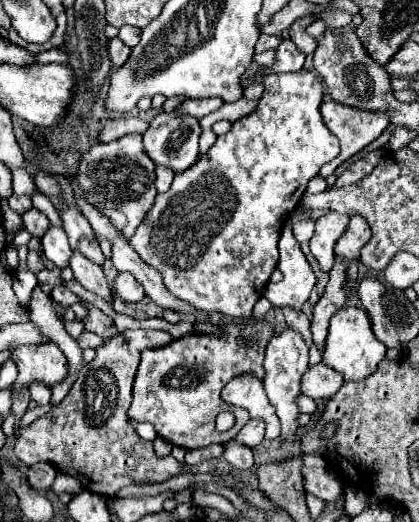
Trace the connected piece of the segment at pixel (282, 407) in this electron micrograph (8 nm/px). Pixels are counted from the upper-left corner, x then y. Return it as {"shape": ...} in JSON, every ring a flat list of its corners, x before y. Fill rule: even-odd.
{"shape":[[285,329,283,333,275,335,265,353,265,393,271,401,271,405,277,409,277,417,281,421,281,437,287,443,293,443,297,437,297,419,299,419,299,407,297,407,297,397,301,395,301,377,307,371,307,359,309,359,309,349,303,343,301,335,297,335,293,329]]}

